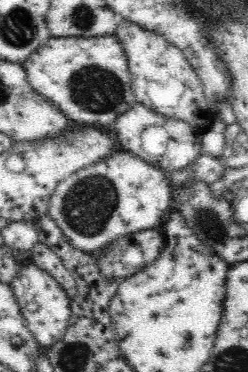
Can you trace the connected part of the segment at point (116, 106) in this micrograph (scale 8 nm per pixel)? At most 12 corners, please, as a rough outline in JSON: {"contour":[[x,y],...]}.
{"contour":[[116,34],[50,37],[28,84],[76,124],[137,103]]}

